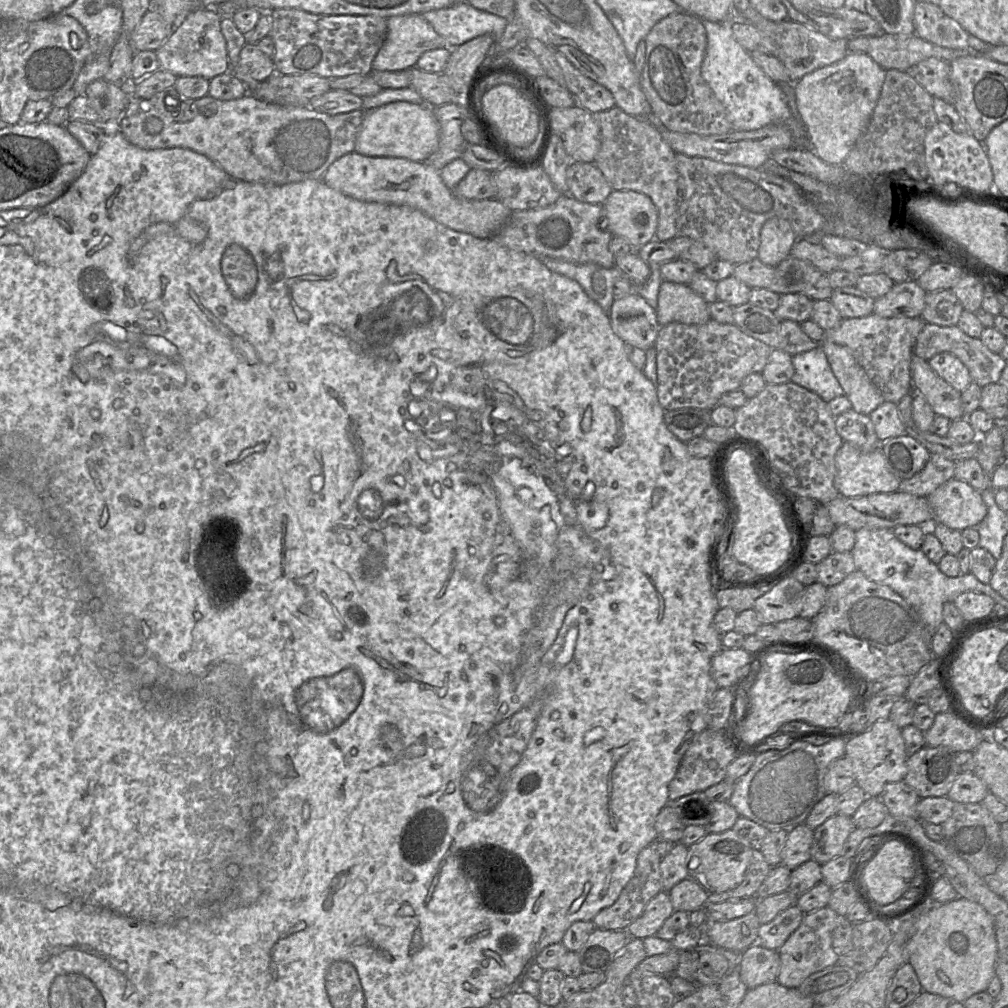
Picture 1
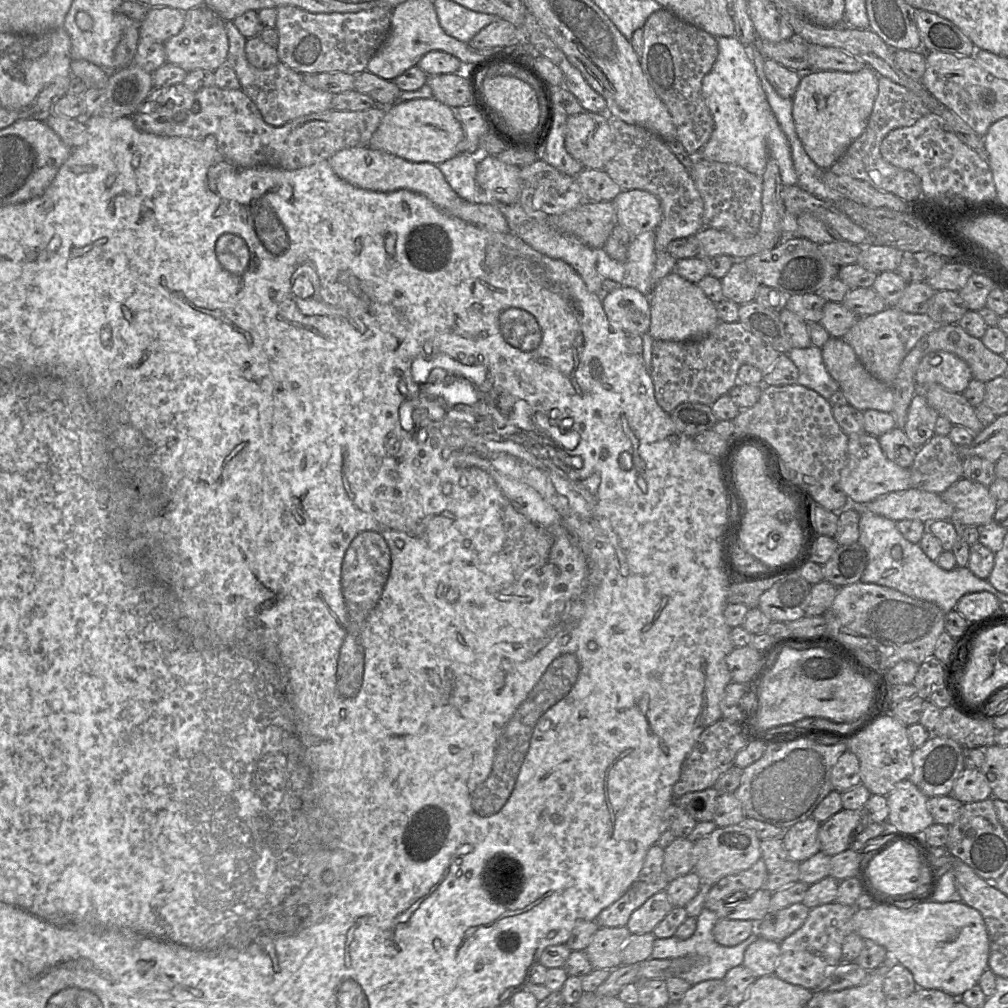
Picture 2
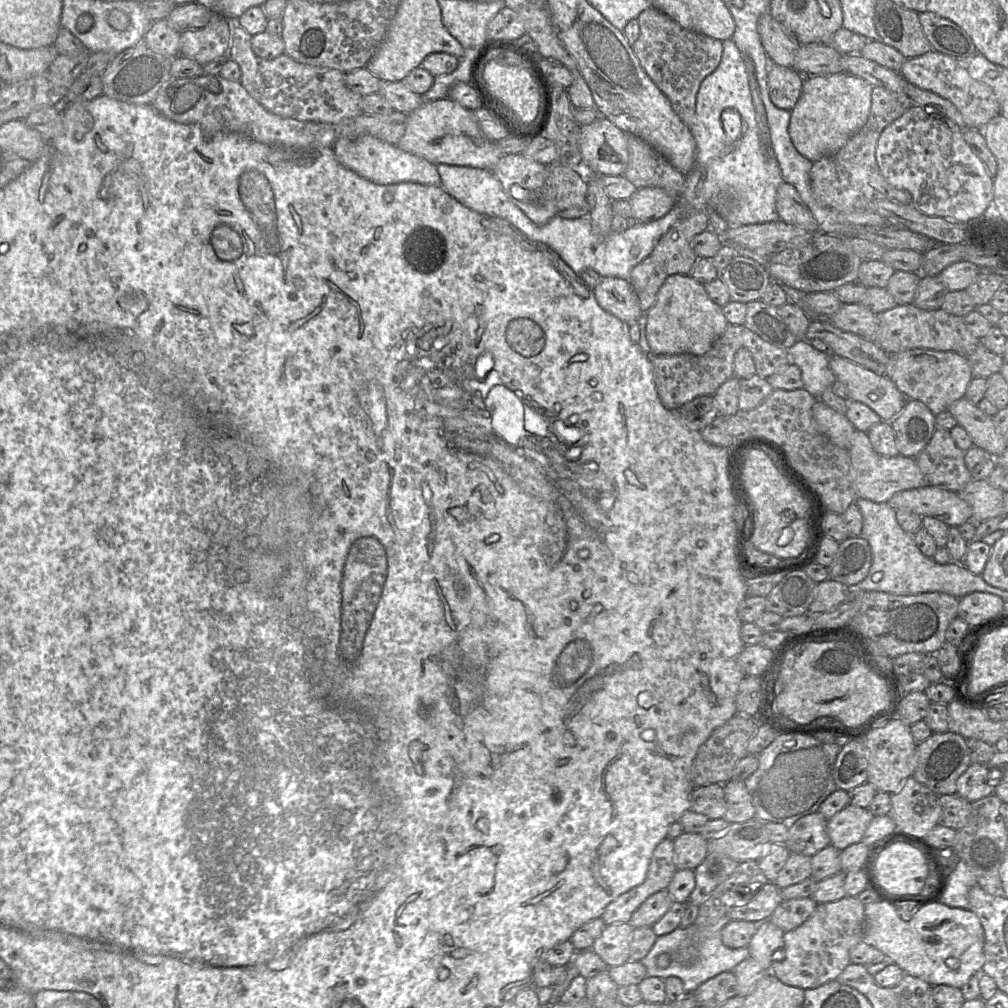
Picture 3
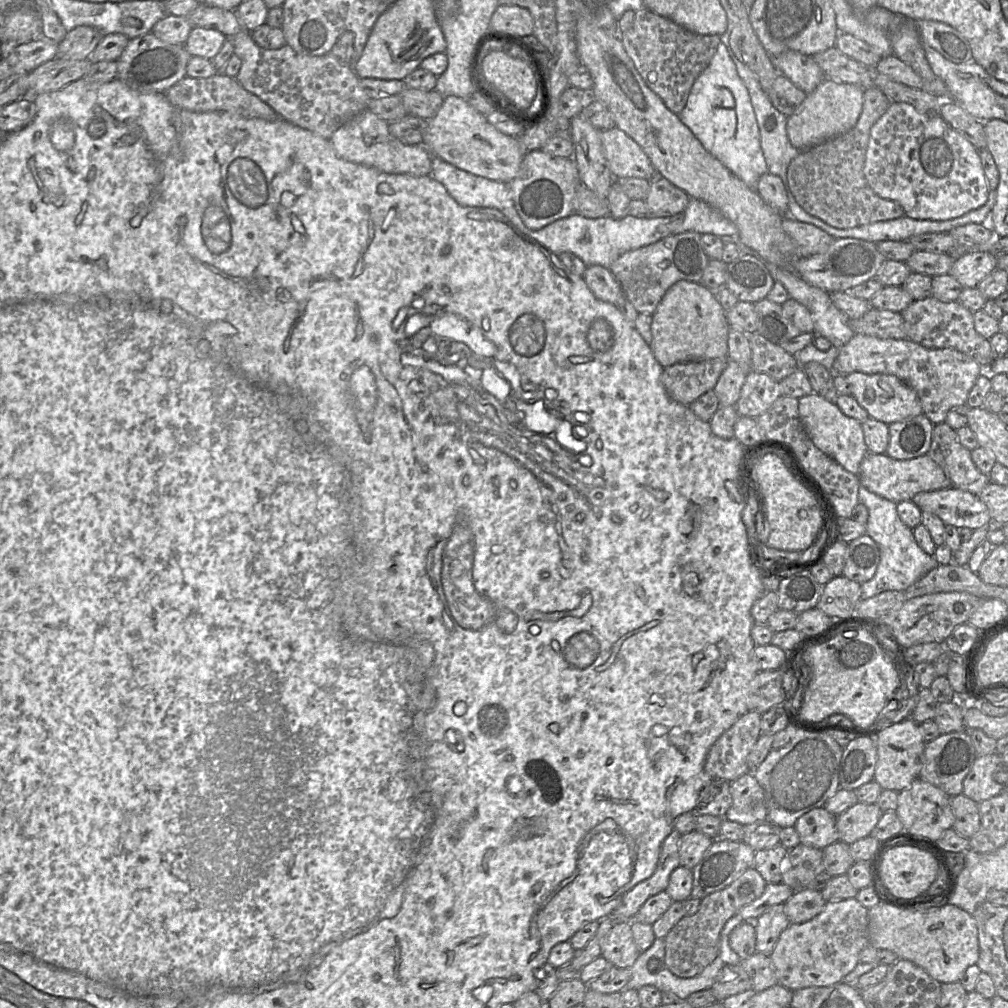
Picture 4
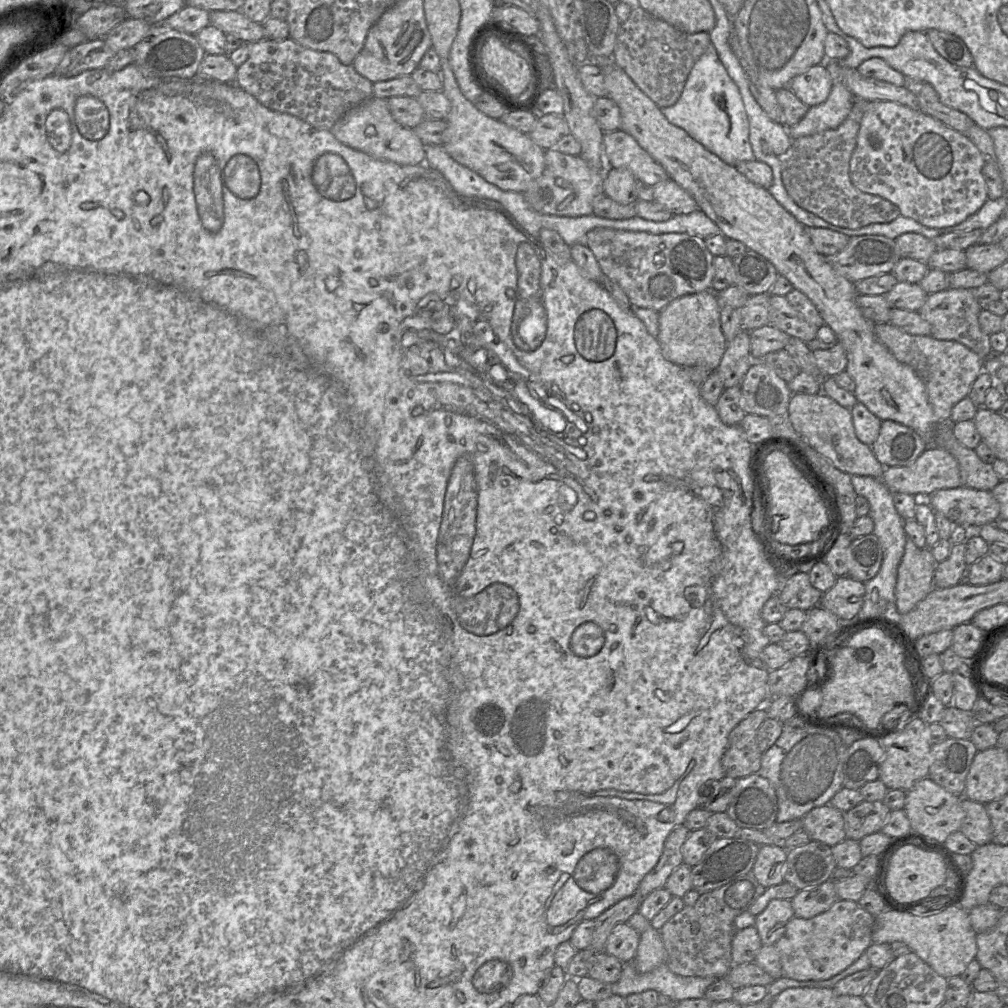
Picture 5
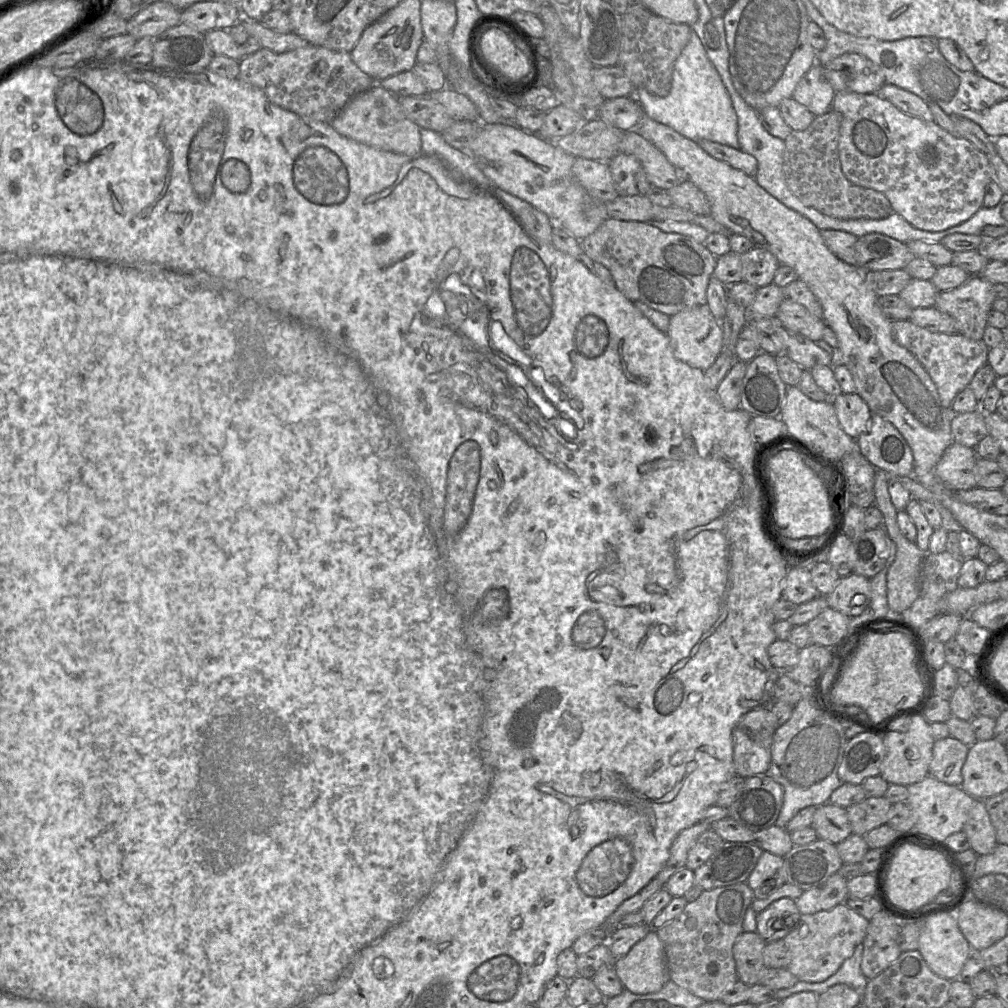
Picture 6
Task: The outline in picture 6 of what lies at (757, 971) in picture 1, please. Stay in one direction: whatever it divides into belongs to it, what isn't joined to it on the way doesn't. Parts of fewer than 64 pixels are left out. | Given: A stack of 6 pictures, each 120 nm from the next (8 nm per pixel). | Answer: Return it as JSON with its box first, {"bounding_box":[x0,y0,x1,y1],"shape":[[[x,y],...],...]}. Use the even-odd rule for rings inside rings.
{"bounding_box":[757,898,800,943],"shape":[[[780,898],[757,915],[757,932],[766,943],[783,939],[799,922],[794,923],[793,914],[800,914],[796,901]]]}

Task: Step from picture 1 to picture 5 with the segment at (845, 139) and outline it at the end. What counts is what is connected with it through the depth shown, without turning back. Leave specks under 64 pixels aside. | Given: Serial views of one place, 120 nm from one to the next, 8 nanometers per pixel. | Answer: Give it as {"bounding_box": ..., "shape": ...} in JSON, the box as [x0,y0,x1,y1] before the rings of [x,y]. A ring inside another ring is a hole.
{"bounding_box":[788,81,856,139],"shape":[[[835,81],[825,102],[810,107],[799,123],[788,127],[792,139],[837,128],[850,114],[856,98],[841,81]]]}

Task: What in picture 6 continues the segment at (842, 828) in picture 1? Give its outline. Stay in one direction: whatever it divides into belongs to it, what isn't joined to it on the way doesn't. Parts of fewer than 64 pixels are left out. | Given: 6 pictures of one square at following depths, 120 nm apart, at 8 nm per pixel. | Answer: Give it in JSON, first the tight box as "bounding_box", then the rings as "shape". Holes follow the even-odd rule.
{"bounding_box":[847,797,891,836],"shape":[[[867,797],[847,808],[852,833],[864,836],[871,830],[887,824],[891,806],[885,797]]]}

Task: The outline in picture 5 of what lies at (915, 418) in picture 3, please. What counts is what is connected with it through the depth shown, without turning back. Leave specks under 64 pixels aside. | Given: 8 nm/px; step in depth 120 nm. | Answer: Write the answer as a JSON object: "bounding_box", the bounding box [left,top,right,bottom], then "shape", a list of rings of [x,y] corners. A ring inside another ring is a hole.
{"bounding_box":[871,420,927,467],"shape":[[[884,420],[871,449],[885,467],[911,465],[927,448],[927,441],[911,428]]]}

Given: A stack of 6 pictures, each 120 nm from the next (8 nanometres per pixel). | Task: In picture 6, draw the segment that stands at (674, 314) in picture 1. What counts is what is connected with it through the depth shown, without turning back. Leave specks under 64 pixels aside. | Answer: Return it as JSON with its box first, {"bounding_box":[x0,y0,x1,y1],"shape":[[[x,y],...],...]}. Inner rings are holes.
{"bounding_box":[666,304,723,371],"shape":[[[707,304],[670,316],[666,334],[670,339],[675,358],[702,371],[707,370],[723,351],[722,325],[712,315]]]}

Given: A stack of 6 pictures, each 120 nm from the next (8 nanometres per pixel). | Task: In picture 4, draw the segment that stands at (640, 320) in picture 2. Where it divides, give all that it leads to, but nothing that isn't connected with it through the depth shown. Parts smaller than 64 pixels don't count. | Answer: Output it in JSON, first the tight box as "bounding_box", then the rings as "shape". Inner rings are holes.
{"bounding_box":[583,265,625,305],"shape":[[[592,265],[586,268],[583,279],[596,298],[615,305],[621,305],[625,298],[622,288],[609,269]]]}

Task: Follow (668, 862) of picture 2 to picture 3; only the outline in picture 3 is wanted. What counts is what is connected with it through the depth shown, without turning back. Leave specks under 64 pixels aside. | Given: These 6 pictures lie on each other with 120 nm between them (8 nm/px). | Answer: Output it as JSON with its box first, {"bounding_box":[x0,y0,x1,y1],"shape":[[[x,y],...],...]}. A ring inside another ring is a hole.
{"bounding_box":[673,832,708,870],"shape":[[[683,832],[673,842],[677,870],[694,870],[708,855],[708,841],[699,833]]]}

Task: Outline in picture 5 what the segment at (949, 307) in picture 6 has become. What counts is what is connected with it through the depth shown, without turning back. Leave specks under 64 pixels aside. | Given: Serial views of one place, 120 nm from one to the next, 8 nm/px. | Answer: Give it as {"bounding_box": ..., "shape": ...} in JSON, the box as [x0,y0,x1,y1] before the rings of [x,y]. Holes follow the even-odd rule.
{"bounding_box":[918,288,993,359],"shape":[[[948,288],[929,294],[918,313],[930,324],[930,336],[938,340],[959,342],[986,359],[993,352],[989,335],[983,332],[979,325],[979,314],[982,309],[973,294],[973,289]]]}

